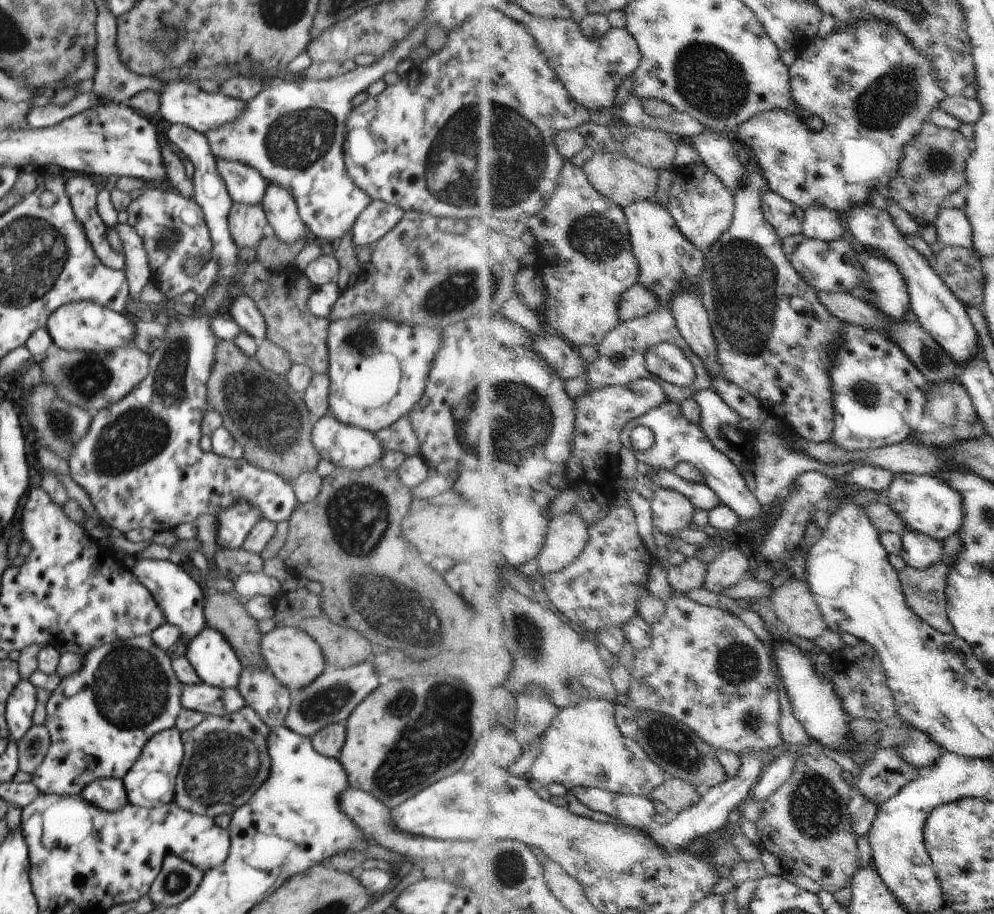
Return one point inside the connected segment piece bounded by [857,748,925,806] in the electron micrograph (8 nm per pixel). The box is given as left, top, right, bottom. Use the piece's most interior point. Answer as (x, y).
(889, 773)

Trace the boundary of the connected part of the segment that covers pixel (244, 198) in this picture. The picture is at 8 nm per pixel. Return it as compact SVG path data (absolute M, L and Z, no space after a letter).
M215 158L215 161L233 202L261 204L268 182L256 169L224 158Z

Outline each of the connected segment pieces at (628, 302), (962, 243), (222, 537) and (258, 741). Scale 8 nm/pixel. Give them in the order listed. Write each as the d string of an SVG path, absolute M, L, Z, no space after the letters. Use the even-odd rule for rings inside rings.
M635 284L625 295L620 306L622 322L632 322L662 308L656 292L644 284Z
M945 203L940 206L939 215L940 218L933 222L939 233L939 241L944 246L972 248L975 234L967 212Z
M236 502L217 517L216 545L218 550L240 549L250 530L264 519L262 512L248 502Z
M251 706L221 717L205 715L196 728L181 732L185 754L176 777L176 804L182 810L213 819L244 806L270 776L268 734L268 724Z

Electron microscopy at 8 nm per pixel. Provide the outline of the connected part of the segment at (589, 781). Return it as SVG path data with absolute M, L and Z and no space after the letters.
M608 698L586 700L578 706L565 708L550 725L543 744L544 752L531 760L528 768L533 778L544 786L558 782L568 790L596 787L651 798L666 782L664 768L637 739L624 736L616 722L616 706Z

